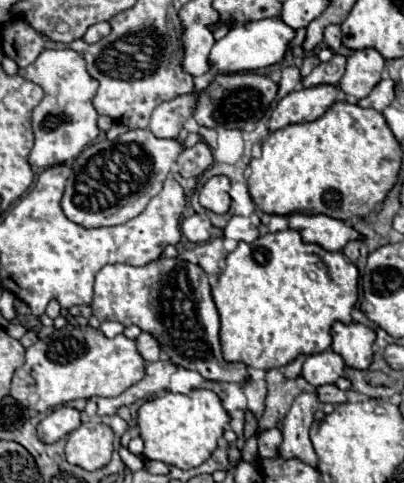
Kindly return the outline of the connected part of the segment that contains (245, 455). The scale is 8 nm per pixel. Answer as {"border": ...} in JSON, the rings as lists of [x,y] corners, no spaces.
{"border":[[[256,430],[256,434],[246,440],[246,446],[242,450],[242,460],[258,462],[258,436],[260,436],[260,430]]]}

